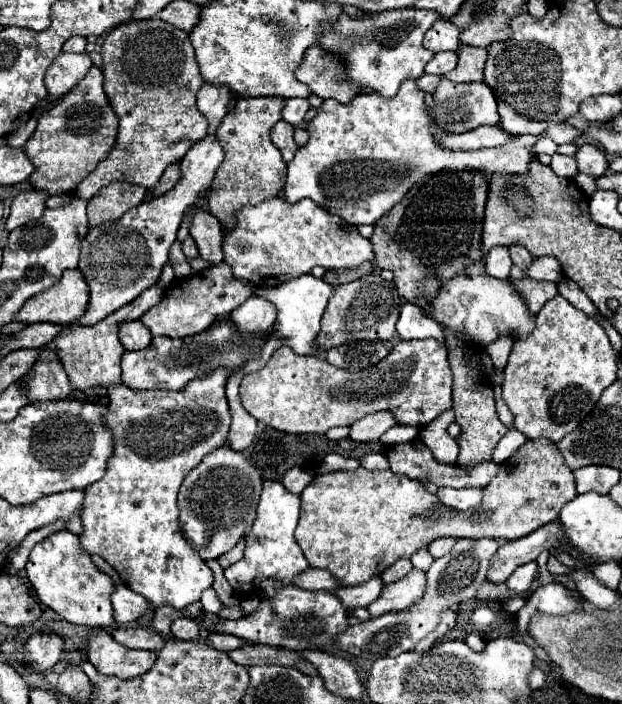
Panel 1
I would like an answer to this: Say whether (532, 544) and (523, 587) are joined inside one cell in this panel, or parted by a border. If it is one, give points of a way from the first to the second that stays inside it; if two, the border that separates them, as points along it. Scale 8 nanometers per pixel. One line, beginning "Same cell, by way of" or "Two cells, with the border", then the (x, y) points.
Two cells, with the border (505, 583), (505, 581), (507, 581), (507, 579), (513, 574), (513, 571), (515, 571), (517, 567), (525, 565), (525, 563), (536, 561)

